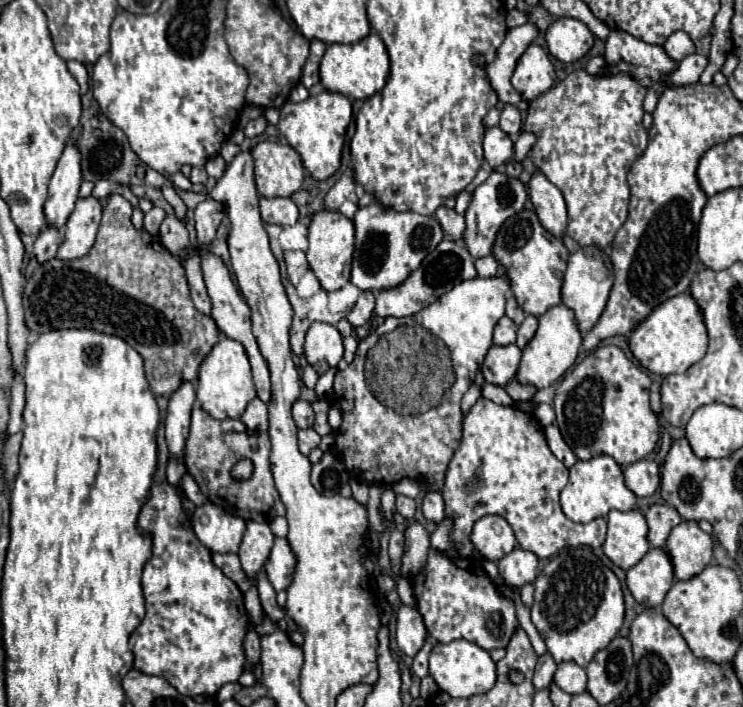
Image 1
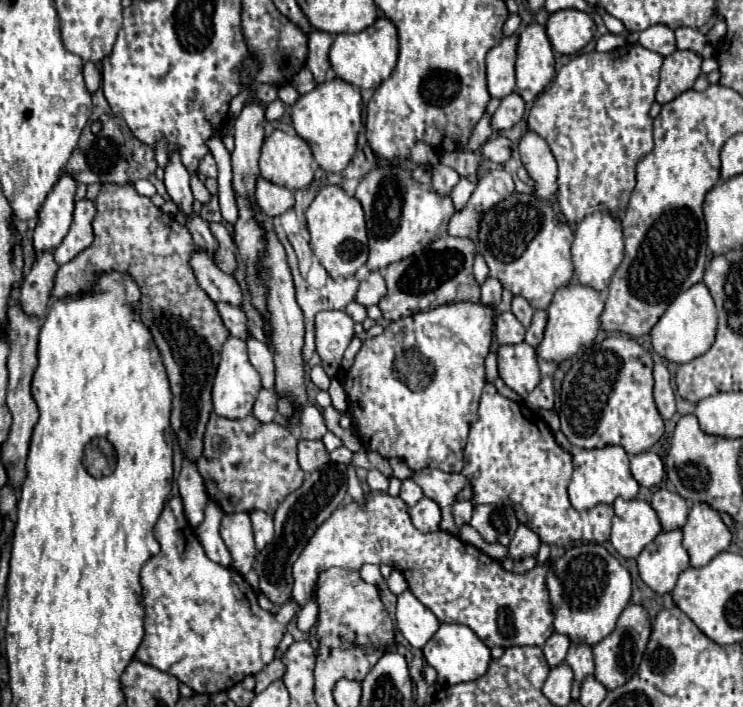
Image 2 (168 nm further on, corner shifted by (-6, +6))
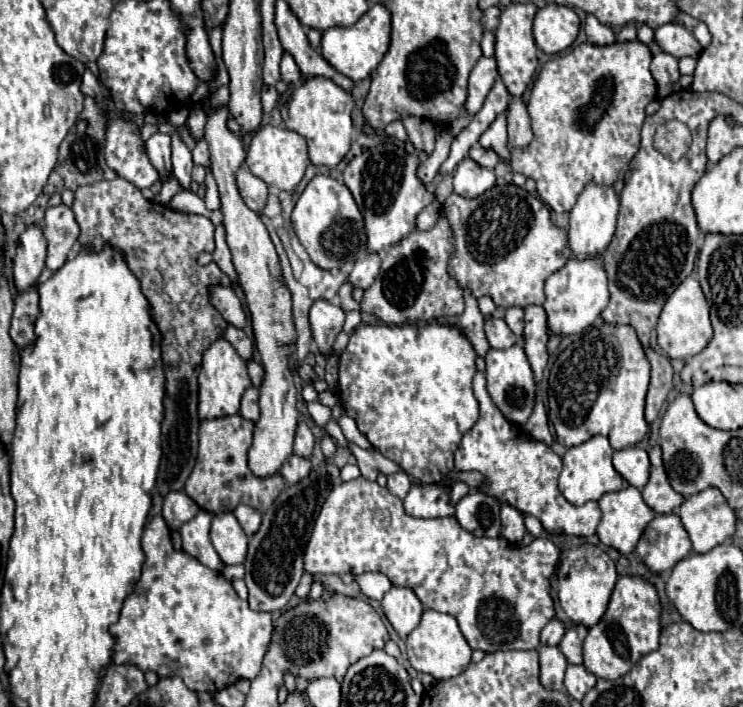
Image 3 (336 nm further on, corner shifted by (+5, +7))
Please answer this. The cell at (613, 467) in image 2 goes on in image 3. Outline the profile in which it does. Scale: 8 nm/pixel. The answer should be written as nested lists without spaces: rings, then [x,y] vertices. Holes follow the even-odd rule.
[[[591,437],[589,441],[569,447],[563,457],[563,471],[559,477],[559,491],[571,505],[583,505],[587,501],[597,501],[603,493],[619,491],[623,487],[623,477],[615,471],[613,463],[613,447],[609,445],[607,437]]]

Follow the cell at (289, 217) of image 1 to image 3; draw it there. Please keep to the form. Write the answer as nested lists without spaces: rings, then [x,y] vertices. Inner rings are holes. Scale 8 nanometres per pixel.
[[[241,167],[237,171],[237,185],[239,185],[241,197],[247,203],[247,207],[253,209],[255,213],[261,213],[261,209],[267,203],[267,195],[269,195],[267,183],[261,181],[259,177],[251,175],[251,171],[247,167]]]

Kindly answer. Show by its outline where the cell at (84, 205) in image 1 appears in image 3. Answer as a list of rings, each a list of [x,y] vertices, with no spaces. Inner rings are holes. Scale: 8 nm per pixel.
[[[57,205],[45,211],[43,227],[47,237],[47,269],[57,271],[67,261],[69,251],[77,243],[79,225],[73,217],[71,207]]]

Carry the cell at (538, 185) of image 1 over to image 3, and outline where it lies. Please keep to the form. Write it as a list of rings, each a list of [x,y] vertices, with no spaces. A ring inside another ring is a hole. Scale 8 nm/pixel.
[[[511,99],[509,103],[507,131],[509,131],[509,147],[515,147],[515,149],[525,149],[533,139],[527,107],[521,99]]]

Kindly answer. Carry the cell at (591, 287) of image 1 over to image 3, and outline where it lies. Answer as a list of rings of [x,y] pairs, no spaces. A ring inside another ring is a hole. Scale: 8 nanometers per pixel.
[[[589,183],[583,193],[579,195],[575,207],[569,213],[569,249],[573,251],[573,257],[583,261],[591,257],[599,257],[611,243],[615,235],[615,223],[619,213],[619,197],[615,195],[613,187],[601,187]]]

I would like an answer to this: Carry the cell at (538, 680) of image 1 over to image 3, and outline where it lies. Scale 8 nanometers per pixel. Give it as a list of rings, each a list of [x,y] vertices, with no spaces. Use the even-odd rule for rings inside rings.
[[[551,619],[551,621],[541,629],[541,647],[543,647],[543,645],[559,645],[563,633],[565,633],[565,625],[563,625],[559,619]]]

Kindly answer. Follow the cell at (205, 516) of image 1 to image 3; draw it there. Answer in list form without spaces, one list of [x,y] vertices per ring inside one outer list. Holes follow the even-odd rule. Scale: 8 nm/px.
[[[221,513],[213,517],[211,543],[225,565],[237,565],[245,561],[247,535],[233,513]]]

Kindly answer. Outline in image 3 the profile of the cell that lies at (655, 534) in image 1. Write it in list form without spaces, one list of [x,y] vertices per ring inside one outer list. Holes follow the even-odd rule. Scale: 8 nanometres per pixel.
[[[655,445],[649,451],[649,459],[651,459],[651,479],[641,491],[643,501],[655,513],[663,513],[663,515],[665,513],[675,513],[679,509],[679,505],[683,503],[683,497],[677,491],[673,491],[671,485],[667,483],[667,475],[665,475],[665,469],[663,469],[659,445]]]

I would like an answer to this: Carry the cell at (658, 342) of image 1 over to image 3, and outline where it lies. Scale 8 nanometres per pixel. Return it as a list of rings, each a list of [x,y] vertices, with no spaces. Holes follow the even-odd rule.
[[[687,277],[667,299],[659,323],[657,323],[657,345],[669,359],[687,359],[705,349],[713,335],[711,321],[709,321],[709,305],[699,283],[693,277]]]

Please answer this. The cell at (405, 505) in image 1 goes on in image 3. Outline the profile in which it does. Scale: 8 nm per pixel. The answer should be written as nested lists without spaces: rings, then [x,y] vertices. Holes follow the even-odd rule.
[[[403,471],[389,475],[389,477],[387,477],[387,489],[389,489],[393,495],[397,495],[399,499],[403,499],[403,497],[409,493],[409,489],[411,489],[411,479],[409,479],[409,475],[403,473]]]

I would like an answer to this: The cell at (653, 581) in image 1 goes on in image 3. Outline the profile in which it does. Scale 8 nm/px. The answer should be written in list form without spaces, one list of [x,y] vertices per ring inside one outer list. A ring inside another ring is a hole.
[[[655,515],[655,519],[645,527],[635,555],[651,573],[671,571],[681,559],[691,553],[691,541],[681,525],[679,515]]]

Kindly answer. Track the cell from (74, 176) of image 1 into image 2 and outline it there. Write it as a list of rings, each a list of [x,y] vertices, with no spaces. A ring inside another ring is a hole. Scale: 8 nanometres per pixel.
[[[62,176],[48,194],[44,206],[40,208],[38,224],[34,230],[36,256],[40,256],[42,252],[54,252],[56,246],[60,246],[60,242],[64,240],[64,234],[72,224],[74,192],[76,182],[70,176]]]

